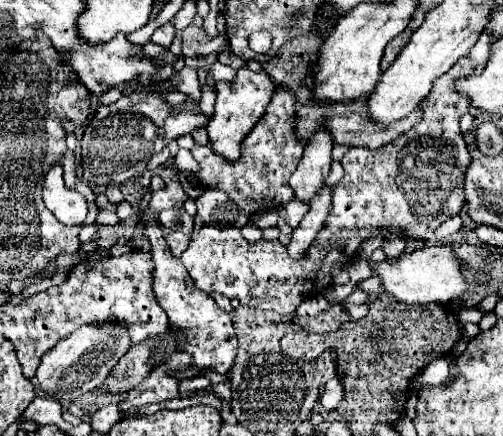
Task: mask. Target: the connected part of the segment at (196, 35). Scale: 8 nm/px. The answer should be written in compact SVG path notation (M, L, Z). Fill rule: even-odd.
M194 16L192 24L182 34L182 54L184 56L198 56L198 54L216 54L220 46L226 46L226 36L216 34L208 36L203 26L203 18Z

